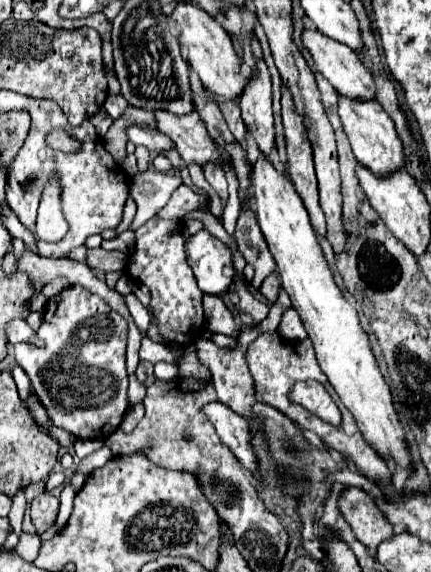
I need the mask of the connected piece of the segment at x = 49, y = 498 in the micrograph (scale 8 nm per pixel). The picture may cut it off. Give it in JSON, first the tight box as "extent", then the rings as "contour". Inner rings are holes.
{"extent":[31,493,59,535],"contour":[[[41,493],[31,501],[31,521],[35,531],[41,535],[45,533],[57,519],[59,513],[59,499],[51,493]]]}

